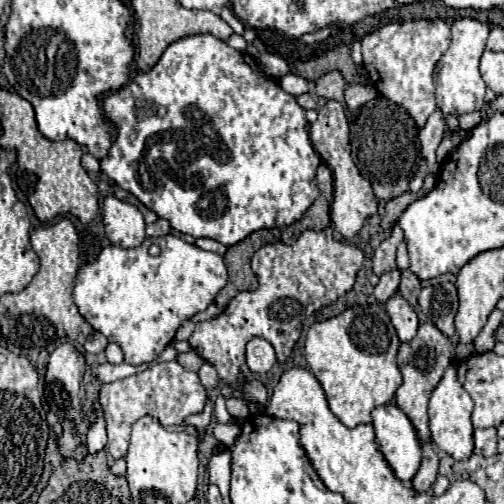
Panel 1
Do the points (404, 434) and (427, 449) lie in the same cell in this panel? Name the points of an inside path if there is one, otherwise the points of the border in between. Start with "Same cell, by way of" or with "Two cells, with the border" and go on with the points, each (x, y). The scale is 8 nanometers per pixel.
Two cells, with the border (410, 485), (412, 478), (414, 478), (416, 472), (418, 472), (418, 468), (420, 467), (422, 461), (421, 445)

